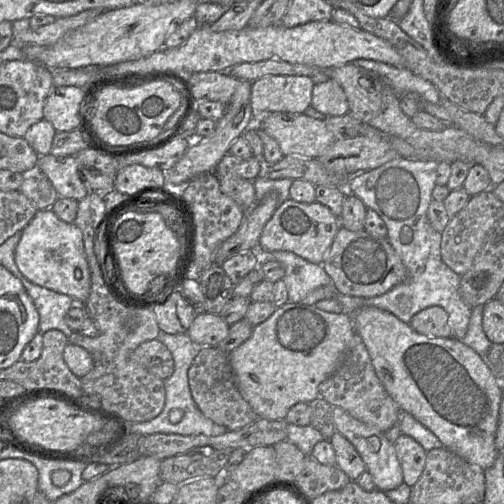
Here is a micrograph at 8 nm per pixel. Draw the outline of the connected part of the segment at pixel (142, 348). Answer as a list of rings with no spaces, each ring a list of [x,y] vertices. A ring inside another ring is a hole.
[[[158,339],[141,343],[131,353],[131,360],[162,380],[169,378],[174,372],[173,356]]]

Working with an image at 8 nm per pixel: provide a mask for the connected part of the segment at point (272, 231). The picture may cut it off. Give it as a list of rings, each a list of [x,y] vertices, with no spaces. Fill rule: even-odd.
[[[288,199],[278,206],[264,226],[258,249],[270,252],[288,251],[311,263],[322,265],[340,227],[339,218],[323,204],[317,201],[301,203]]]

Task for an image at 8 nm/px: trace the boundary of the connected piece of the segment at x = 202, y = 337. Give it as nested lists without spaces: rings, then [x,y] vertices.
[[[205,312],[195,316],[187,335],[198,346],[216,347],[228,336],[230,326],[220,315]]]

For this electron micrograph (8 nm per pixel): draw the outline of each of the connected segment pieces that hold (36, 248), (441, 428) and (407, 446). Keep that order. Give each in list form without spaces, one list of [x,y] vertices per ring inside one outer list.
[[[51,208],[36,212],[23,228],[14,253],[20,272],[32,283],[72,297],[75,303],[84,303],[91,289],[82,231],[74,224],[56,216]]]
[[[376,307],[360,308],[353,315],[356,334],[365,344],[376,375],[387,393],[402,412],[410,413],[416,420],[433,432],[443,446],[467,462],[487,469],[496,459],[495,435],[498,426],[502,388],[493,368],[460,340],[429,338],[414,331],[409,324],[390,312]]]
[[[404,434],[395,440],[394,447],[403,470],[403,480],[412,487],[424,471],[427,451],[415,439]]]

